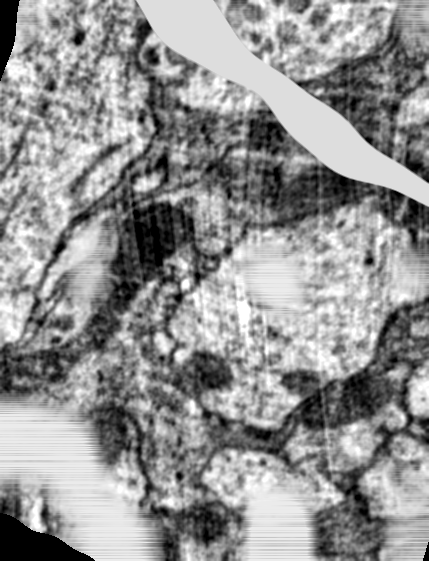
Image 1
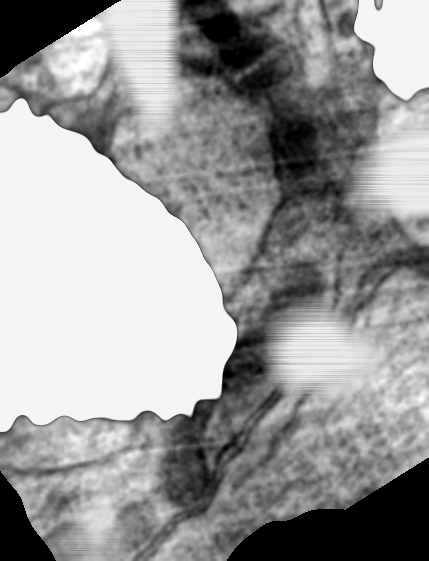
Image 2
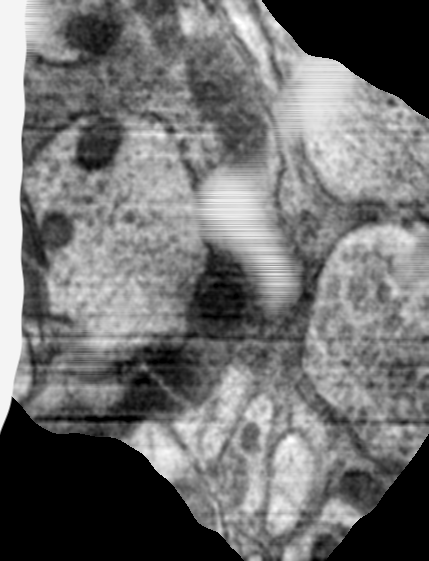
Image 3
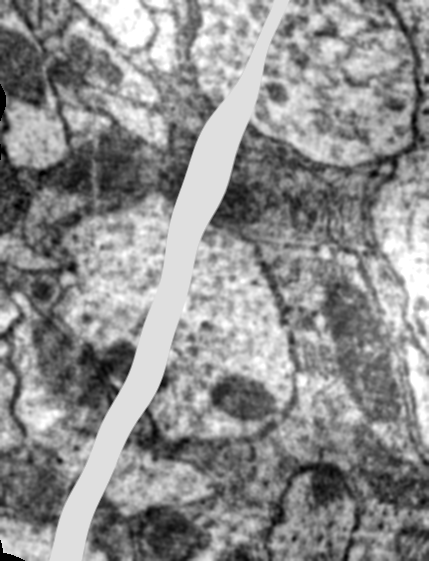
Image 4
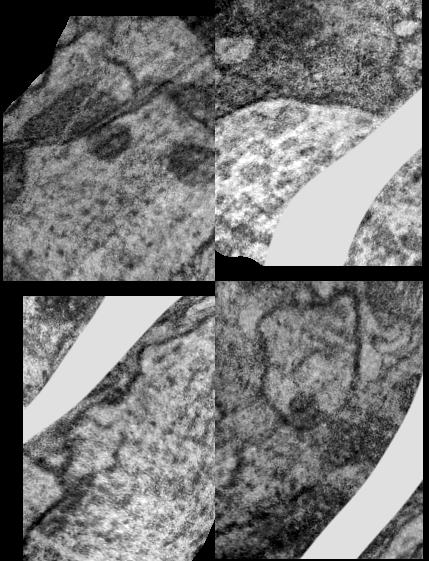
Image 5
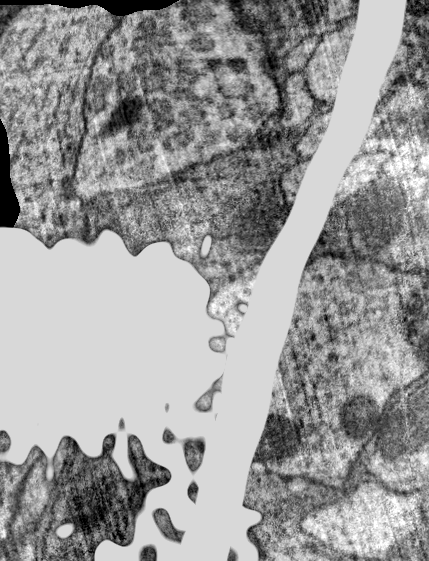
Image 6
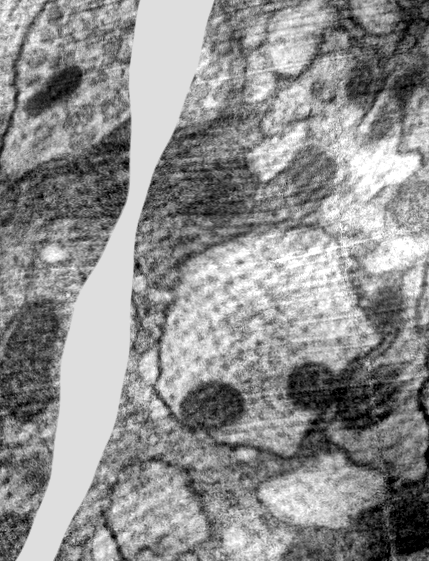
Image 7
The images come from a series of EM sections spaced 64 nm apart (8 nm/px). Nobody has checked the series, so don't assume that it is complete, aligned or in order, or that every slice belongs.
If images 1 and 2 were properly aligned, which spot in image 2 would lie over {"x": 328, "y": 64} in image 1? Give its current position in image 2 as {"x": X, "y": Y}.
{"x": 382, "y": 133}

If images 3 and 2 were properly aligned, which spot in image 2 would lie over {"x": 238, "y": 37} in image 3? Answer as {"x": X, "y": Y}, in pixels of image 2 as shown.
{"x": 262, "y": 416}

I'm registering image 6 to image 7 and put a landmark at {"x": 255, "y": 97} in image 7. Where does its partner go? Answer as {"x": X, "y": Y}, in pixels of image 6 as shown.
{"x": 289, "y": 121}

